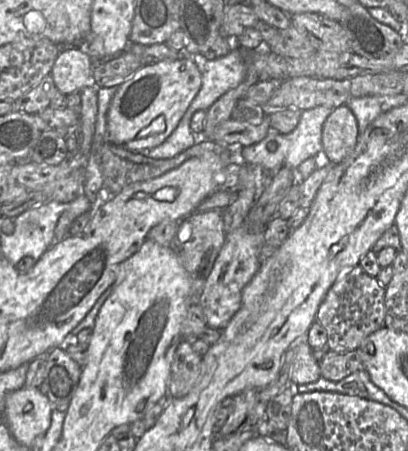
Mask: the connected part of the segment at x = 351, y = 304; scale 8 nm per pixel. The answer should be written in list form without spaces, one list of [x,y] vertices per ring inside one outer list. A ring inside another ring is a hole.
[[[359,265],[338,275],[316,314],[316,321],[327,331],[327,347],[333,351],[357,350],[373,332],[385,326],[385,287]]]

